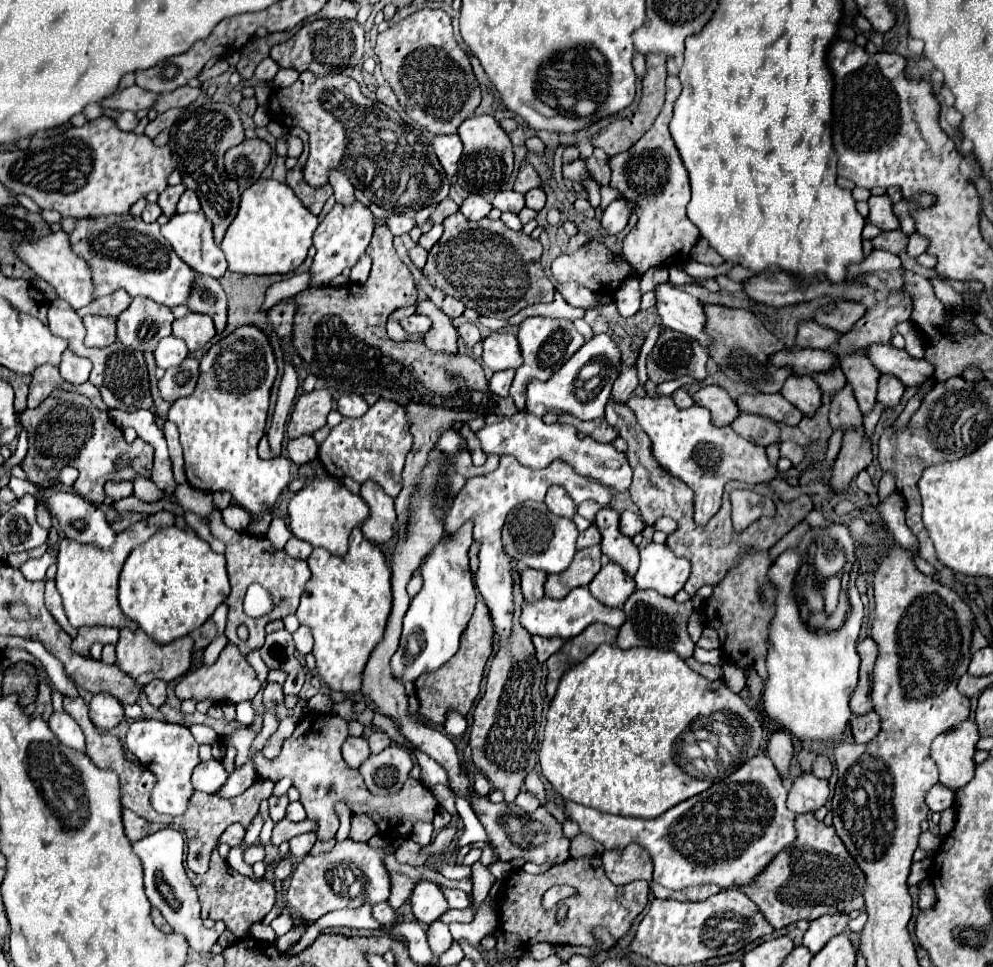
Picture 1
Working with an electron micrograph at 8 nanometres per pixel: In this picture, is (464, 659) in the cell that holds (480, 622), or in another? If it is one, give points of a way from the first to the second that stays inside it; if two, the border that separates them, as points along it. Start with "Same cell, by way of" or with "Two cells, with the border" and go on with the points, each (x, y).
Same cell, by way of (461, 658)

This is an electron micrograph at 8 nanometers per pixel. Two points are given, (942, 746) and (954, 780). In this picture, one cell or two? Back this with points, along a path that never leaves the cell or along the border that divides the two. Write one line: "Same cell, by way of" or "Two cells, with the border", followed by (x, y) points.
Same cell, by way of (954, 761)

